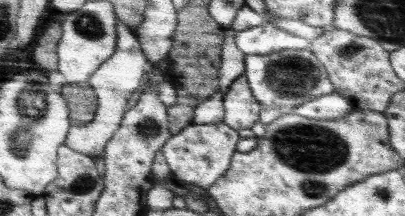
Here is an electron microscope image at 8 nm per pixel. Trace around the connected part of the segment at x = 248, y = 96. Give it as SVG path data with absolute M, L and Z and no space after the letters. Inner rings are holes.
M244 74L240 75L223 95L223 106L223 122L236 131L251 129L258 121L260 102L255 98Z

